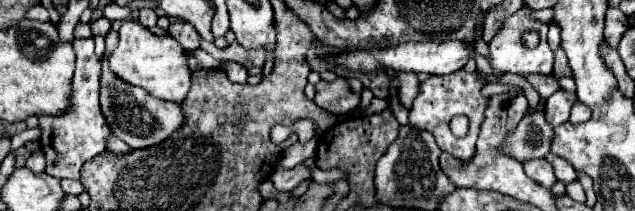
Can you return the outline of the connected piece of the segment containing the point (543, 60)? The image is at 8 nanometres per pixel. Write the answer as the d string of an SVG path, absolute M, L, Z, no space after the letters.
M534 23L534 29L540 31L540 43L534 51L524 49L524 47L514 47L510 51L504 51L504 49L488 51L486 59L488 59L490 67L498 69L498 71L518 73L518 75L532 75L532 73L550 75L554 55L552 55L548 41L546 41L548 25L546 23Z

